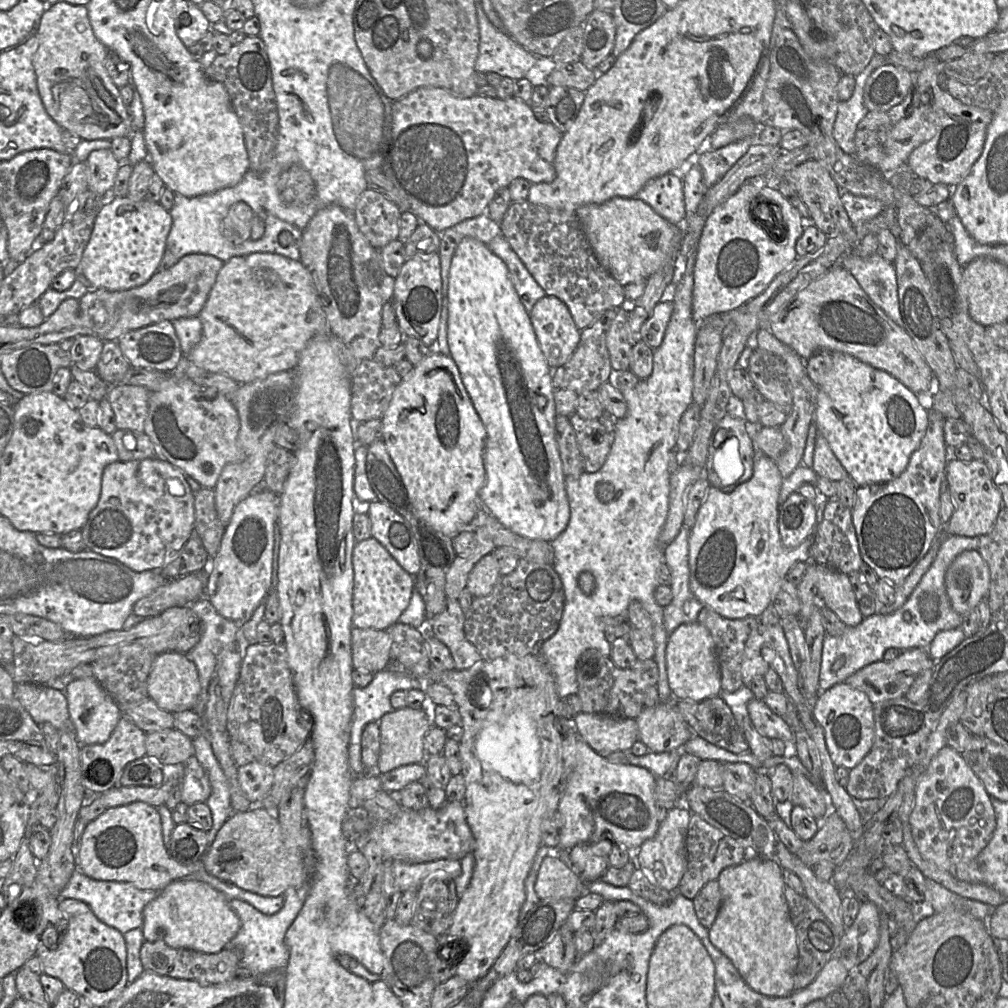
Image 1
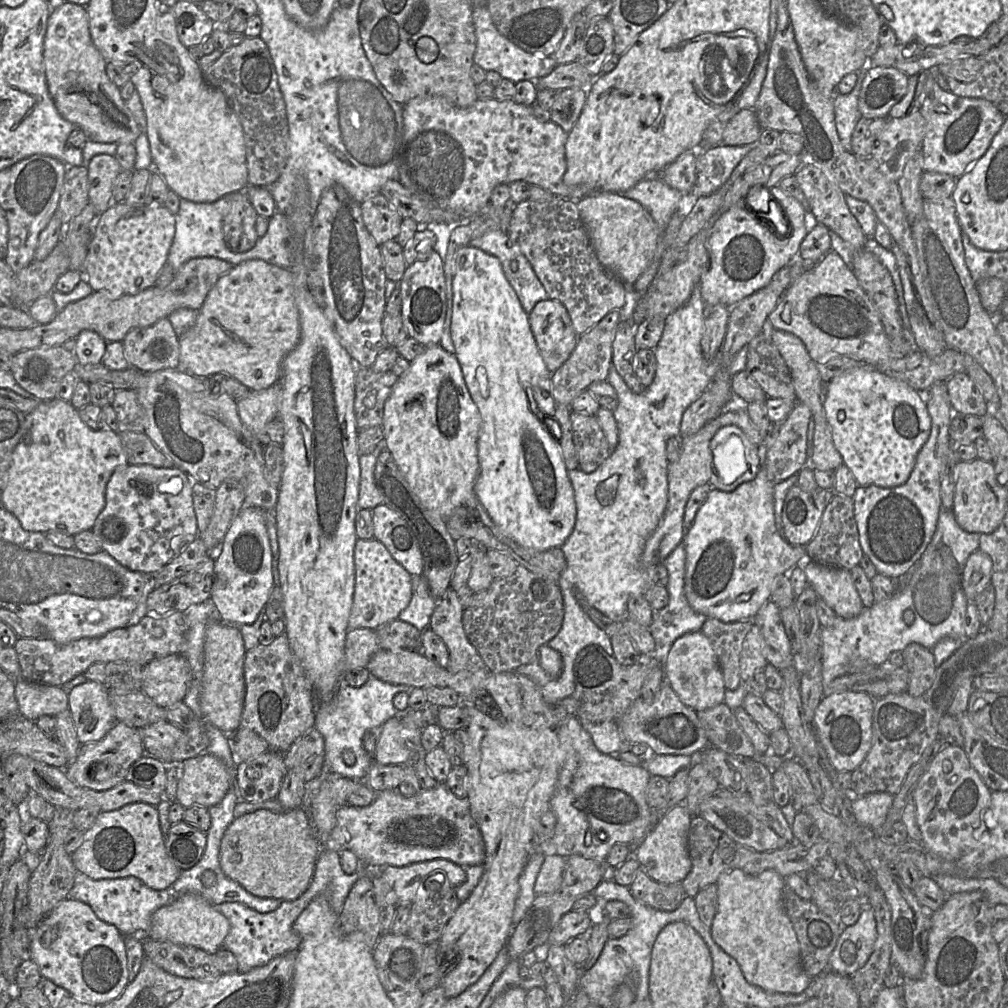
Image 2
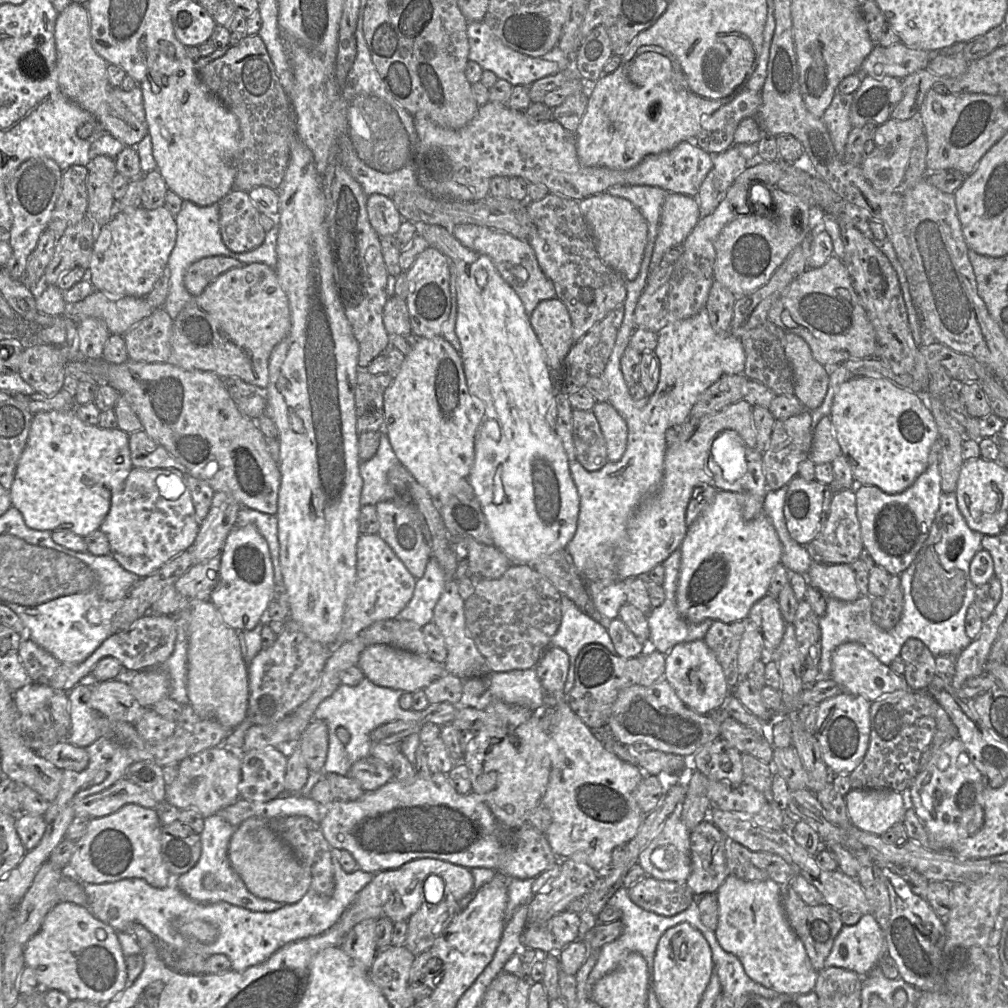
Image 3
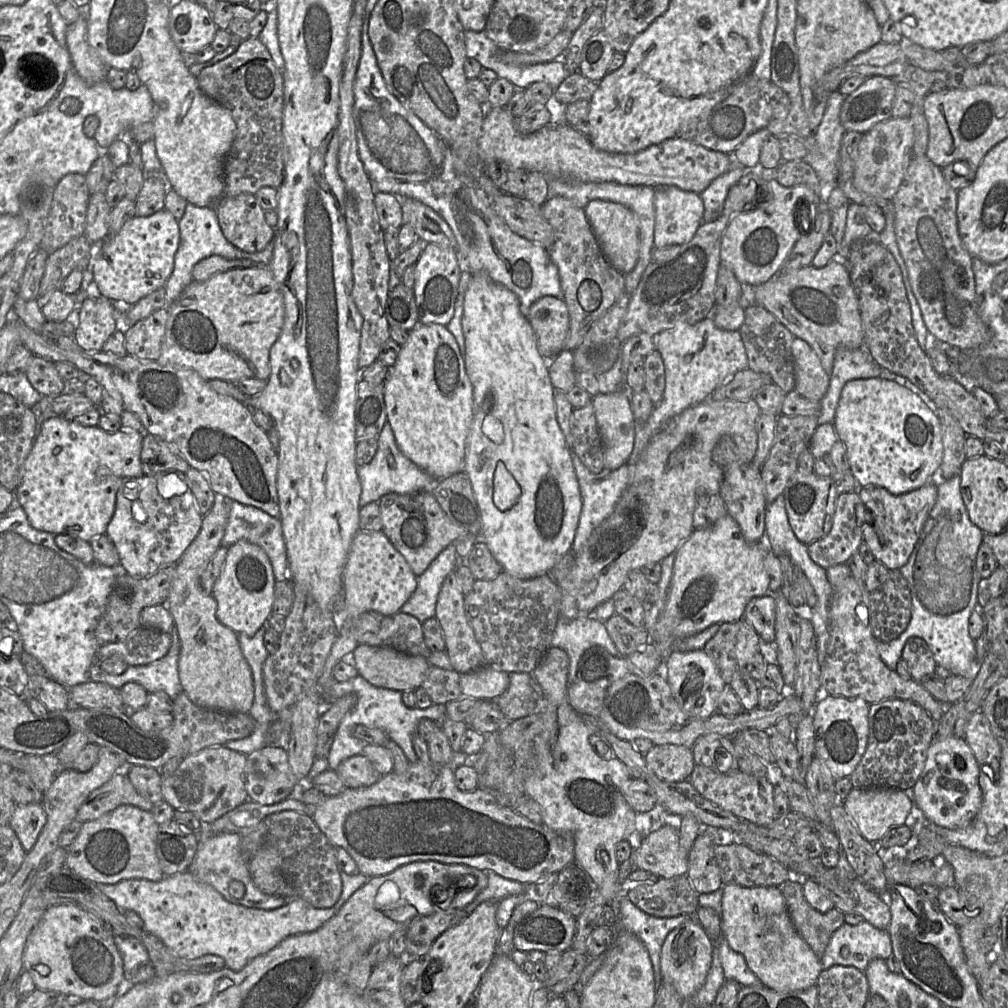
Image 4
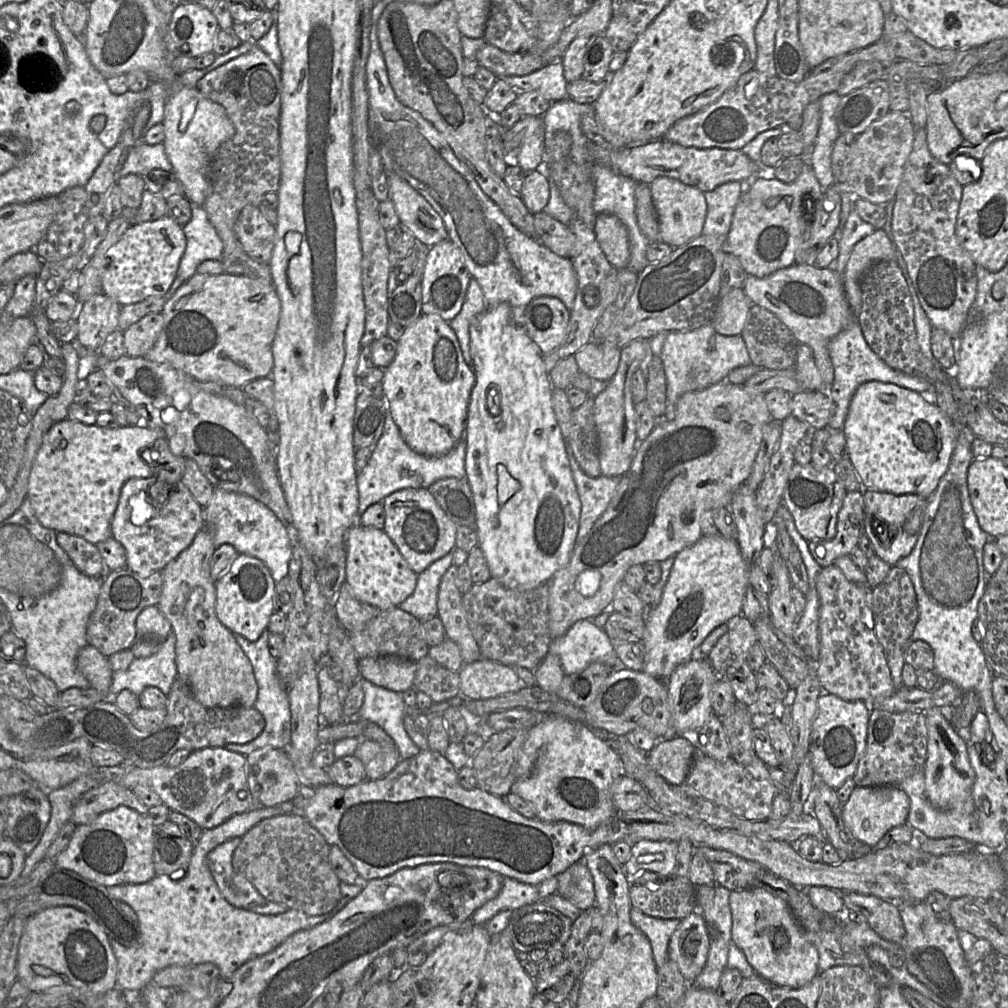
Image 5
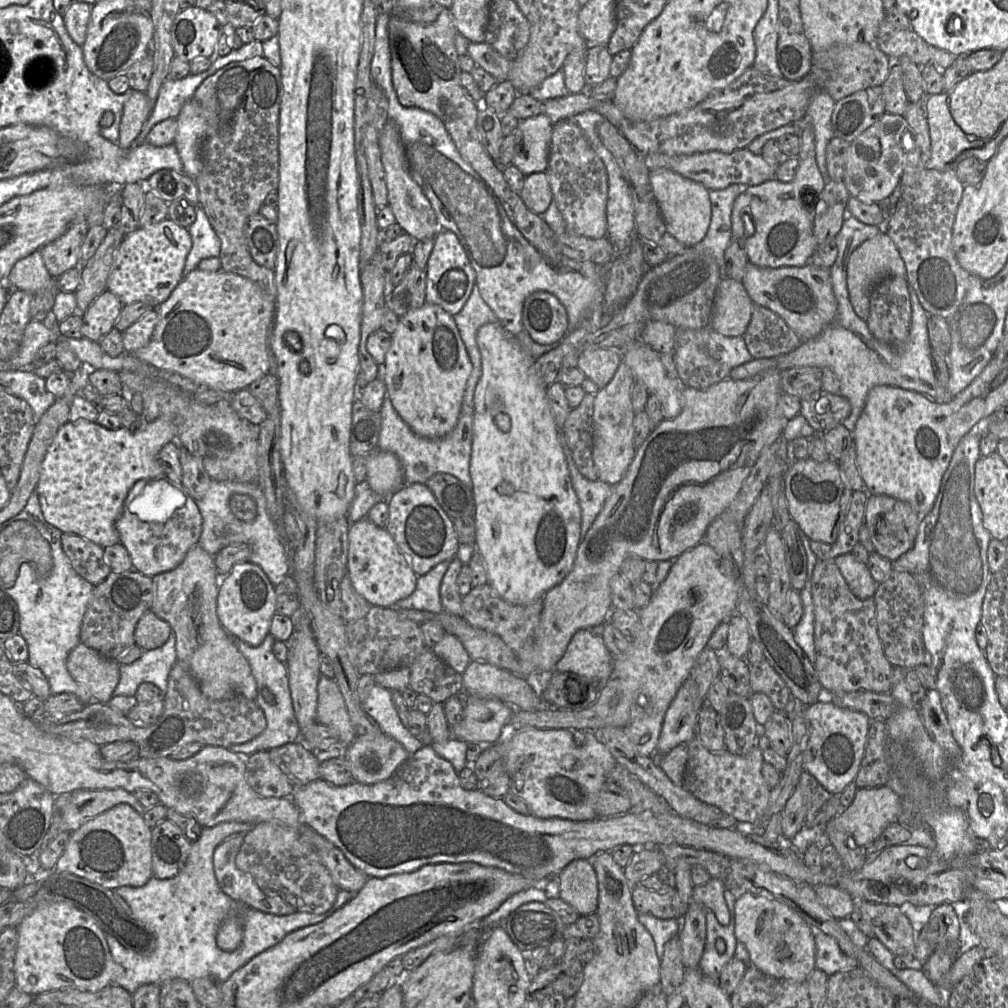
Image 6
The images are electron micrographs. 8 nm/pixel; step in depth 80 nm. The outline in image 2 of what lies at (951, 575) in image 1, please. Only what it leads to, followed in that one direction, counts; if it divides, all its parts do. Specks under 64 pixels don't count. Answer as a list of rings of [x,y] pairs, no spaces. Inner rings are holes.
[[[977,549],[968,557],[961,578],[964,594],[969,602],[991,584],[992,560],[988,554]]]

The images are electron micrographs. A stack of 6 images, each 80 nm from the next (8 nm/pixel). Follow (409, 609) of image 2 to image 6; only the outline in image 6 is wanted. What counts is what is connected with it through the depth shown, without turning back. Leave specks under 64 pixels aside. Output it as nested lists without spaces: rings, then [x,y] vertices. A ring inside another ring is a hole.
[[[449,560],[443,561],[426,574],[418,576],[413,593],[391,607],[428,611],[431,613],[443,612],[440,586],[450,562]]]

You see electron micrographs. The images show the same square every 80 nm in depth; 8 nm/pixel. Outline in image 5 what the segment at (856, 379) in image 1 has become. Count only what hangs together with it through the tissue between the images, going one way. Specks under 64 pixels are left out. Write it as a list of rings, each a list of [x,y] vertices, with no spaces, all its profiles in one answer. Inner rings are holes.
[[[869,381],[855,391],[842,432],[846,439],[848,458],[864,490],[894,495],[914,494],[928,499],[938,486],[949,466],[956,442],[952,422],[937,405],[926,401],[919,393],[891,383]]]

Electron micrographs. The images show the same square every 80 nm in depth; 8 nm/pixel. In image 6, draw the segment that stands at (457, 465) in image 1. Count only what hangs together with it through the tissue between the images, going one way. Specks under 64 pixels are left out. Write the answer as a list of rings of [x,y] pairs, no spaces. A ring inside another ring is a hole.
[[[425,303],[399,317],[396,330],[391,335],[391,346],[384,362],[383,382],[393,407],[411,430],[425,438],[440,438],[456,426],[467,380],[472,364],[455,324],[454,317],[442,307]]]

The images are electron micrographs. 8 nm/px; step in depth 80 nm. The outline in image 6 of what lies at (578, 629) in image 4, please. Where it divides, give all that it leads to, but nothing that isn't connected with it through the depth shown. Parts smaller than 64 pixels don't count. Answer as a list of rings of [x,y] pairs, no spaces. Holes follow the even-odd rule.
[[[580,629],[571,638],[563,657],[557,662],[555,670],[572,672],[594,679],[604,684],[612,677],[614,657],[606,648],[602,636],[591,629]]]

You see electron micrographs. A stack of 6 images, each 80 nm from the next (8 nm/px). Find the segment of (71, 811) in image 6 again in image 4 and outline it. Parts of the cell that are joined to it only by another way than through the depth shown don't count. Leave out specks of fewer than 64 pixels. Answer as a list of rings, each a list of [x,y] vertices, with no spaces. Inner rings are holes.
[[[120,771],[88,795],[78,809],[75,820],[81,823],[95,820],[124,804],[144,811],[151,811],[154,807],[136,791],[125,771]]]

